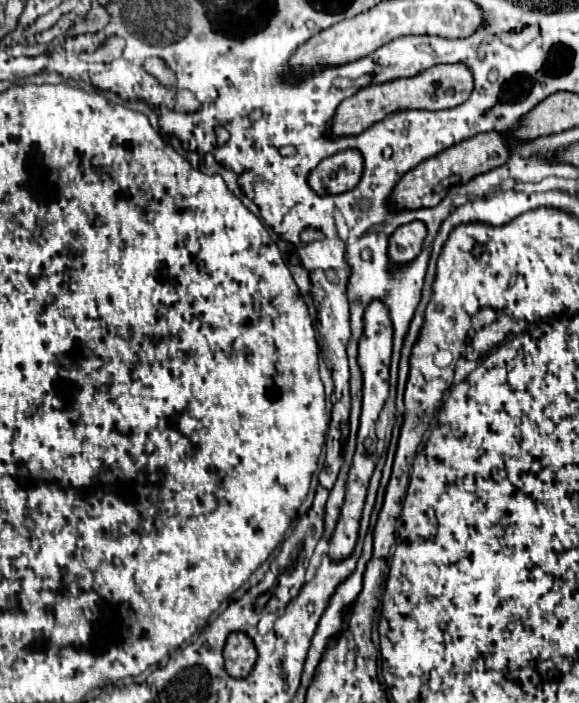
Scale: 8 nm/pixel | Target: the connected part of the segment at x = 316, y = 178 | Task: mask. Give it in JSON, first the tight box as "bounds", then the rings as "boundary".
{"bounds":[308,149,364,195],"boundary":[[[346,149],[318,163],[310,173],[308,183],[318,195],[338,195],[358,185],[364,169],[364,159],[358,149]]]}

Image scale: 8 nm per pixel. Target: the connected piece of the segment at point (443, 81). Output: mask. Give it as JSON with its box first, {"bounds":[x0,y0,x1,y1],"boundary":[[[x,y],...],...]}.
{"bounds":[332,63,472,135],"boundary":[[[442,63],[434,65],[430,69],[424,69],[422,73],[414,77],[402,77],[396,81],[386,81],[380,85],[368,85],[342,101],[342,105],[336,109],[334,121],[332,121],[332,133],[334,135],[358,135],[364,129],[368,129],[372,123],[382,121],[384,115],[404,111],[404,109],[450,109],[460,103],[464,103],[472,93],[472,73],[464,63]]]}

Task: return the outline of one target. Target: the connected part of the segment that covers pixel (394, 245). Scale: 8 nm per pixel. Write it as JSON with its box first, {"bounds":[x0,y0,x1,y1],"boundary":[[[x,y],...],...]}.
{"bounds":[388,221,426,269],"boundary":[[[422,221],[400,225],[388,241],[388,257],[392,269],[414,261],[420,255],[424,237],[426,237],[426,225]]]}

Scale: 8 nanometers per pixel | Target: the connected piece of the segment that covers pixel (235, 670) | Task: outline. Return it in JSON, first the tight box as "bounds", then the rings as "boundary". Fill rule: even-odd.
{"bounds":[224,633,256,679],"boundary":[[[232,633],[228,637],[228,643],[224,647],[224,661],[226,661],[226,671],[234,679],[246,677],[254,663],[256,663],[256,647],[252,645],[250,637],[244,633]]]}

